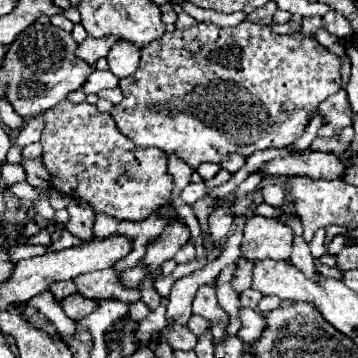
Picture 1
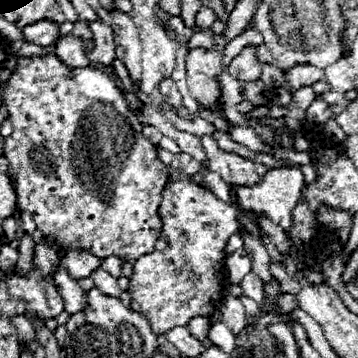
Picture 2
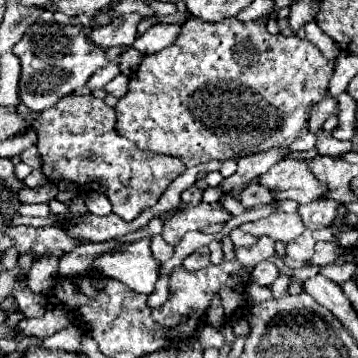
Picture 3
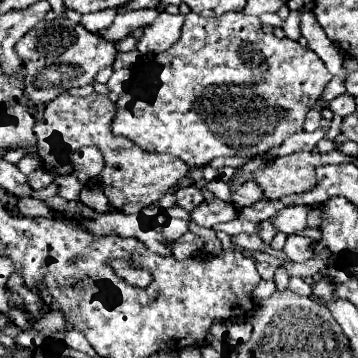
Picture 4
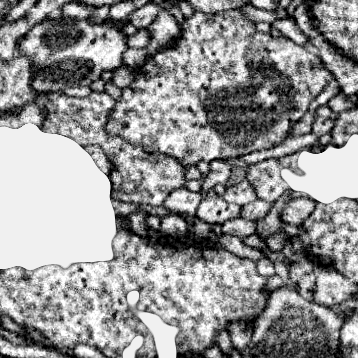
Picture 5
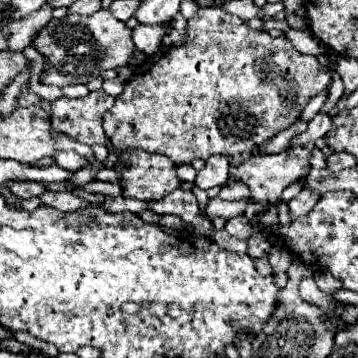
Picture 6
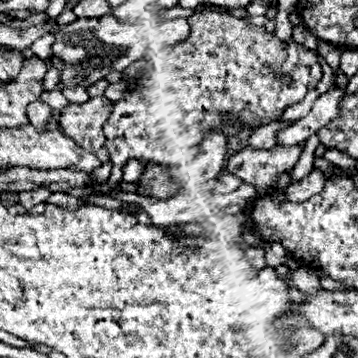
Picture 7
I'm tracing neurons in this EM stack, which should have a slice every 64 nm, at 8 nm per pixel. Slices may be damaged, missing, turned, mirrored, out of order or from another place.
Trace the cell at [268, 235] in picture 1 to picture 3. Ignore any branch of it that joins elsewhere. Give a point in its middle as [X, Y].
[282, 227]

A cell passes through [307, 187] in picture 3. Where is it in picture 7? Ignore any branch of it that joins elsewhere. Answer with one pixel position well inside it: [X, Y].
[256, 167]

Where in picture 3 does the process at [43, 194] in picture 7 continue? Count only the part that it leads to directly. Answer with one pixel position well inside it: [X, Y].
[3, 169]

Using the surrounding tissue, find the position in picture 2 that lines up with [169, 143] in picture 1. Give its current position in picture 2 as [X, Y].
[147, 199]

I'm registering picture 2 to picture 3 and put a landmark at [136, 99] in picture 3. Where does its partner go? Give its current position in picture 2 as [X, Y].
[114, 243]

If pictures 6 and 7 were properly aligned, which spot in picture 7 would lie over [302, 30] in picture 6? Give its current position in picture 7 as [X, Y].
[299, 23]

